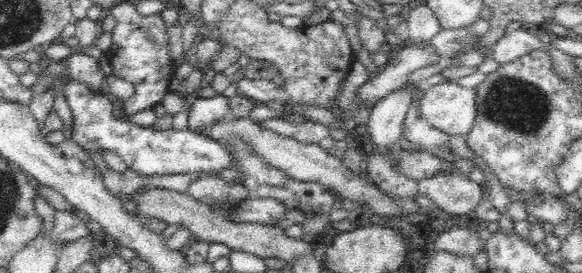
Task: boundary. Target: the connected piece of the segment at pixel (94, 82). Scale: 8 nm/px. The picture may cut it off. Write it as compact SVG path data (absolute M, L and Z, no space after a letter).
M77 51L66 59L64 71L75 80L95 90L100 90L103 80L106 79L106 75L100 65L100 60L96 60L90 54L80 54Z

